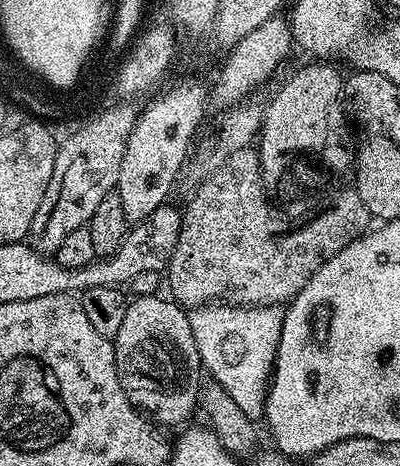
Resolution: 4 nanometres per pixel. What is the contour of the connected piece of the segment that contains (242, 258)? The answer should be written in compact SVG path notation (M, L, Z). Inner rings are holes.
M255 147L238 150L217 167L221 168L197 190L188 209L183 209L182 230L178 234L178 246L166 269L166 284L172 287L171 295L185 309L195 310L213 302L227 302L232 306L287 305L300 293L302 286L314 278L316 271L327 260L334 258L334 254L338 254L338 250L350 246L350 242L369 231L368 223L373 223L374 218L366 210L362 198L354 190L337 191L327 207L315 213L307 222L296 226L293 232L276 240L272 233L273 209L266 199L264 182L260 178L260 161L259 151Z

